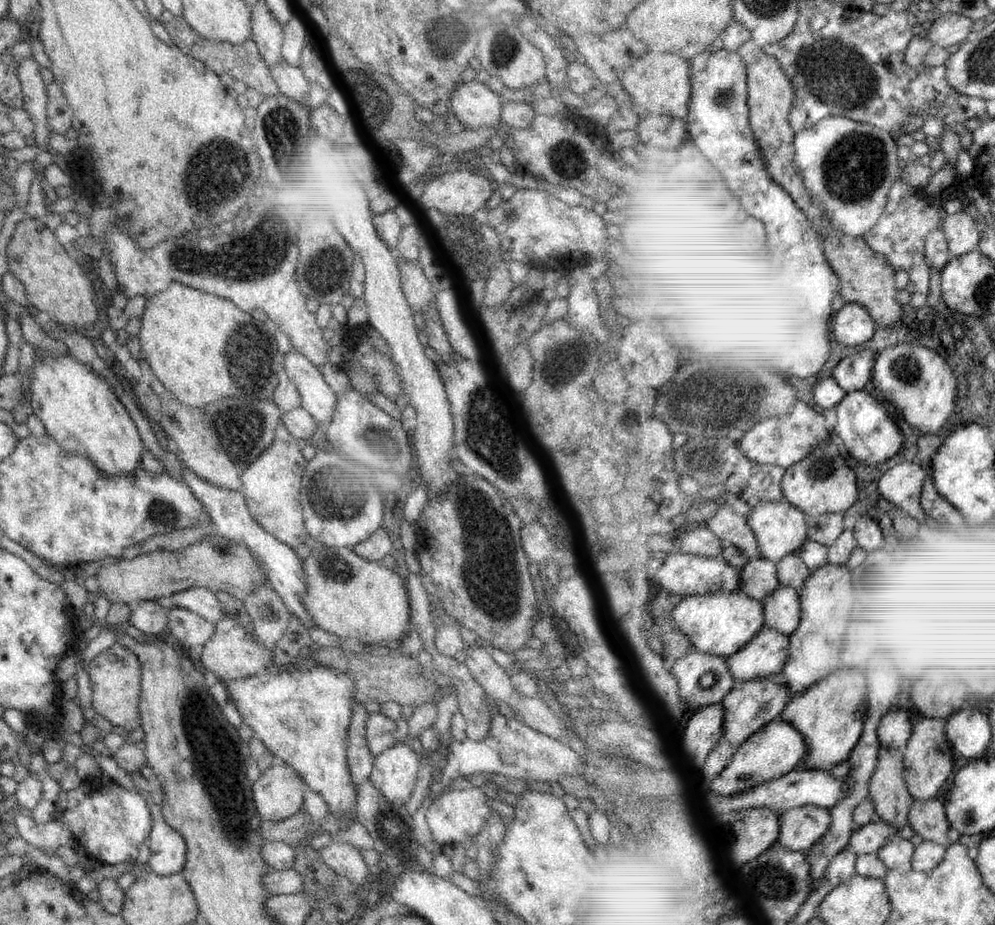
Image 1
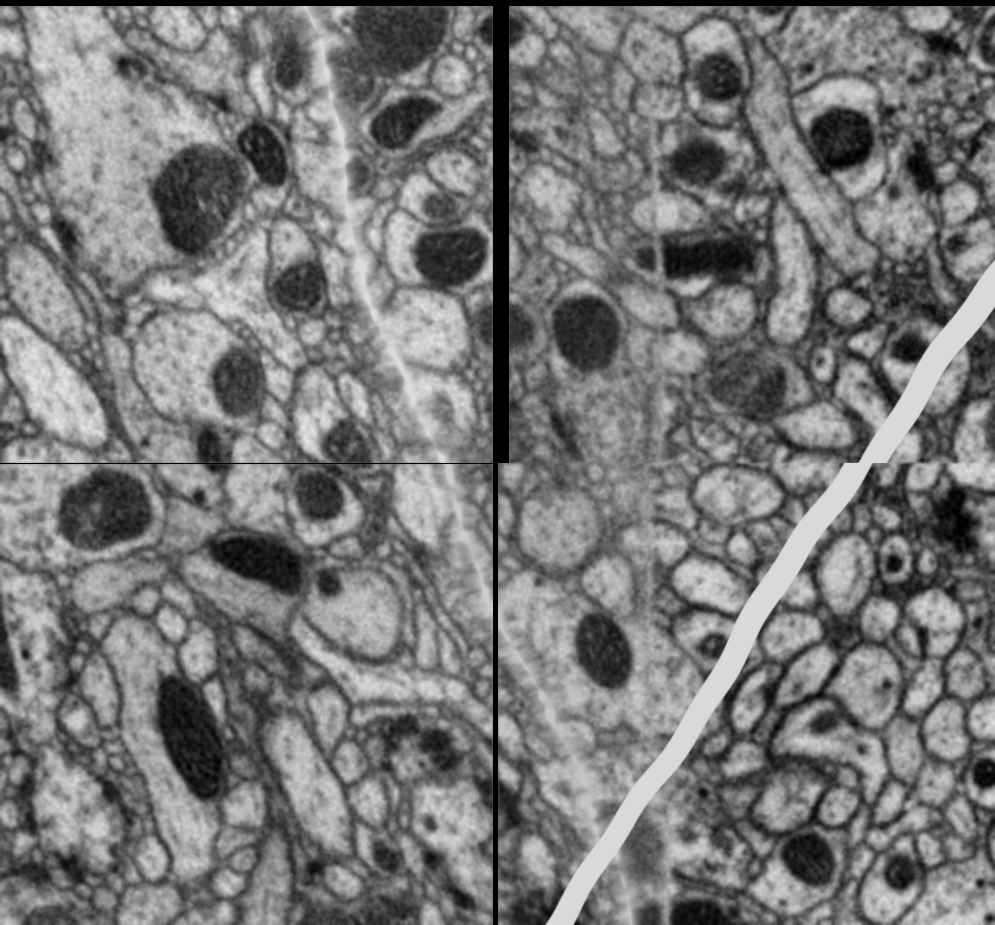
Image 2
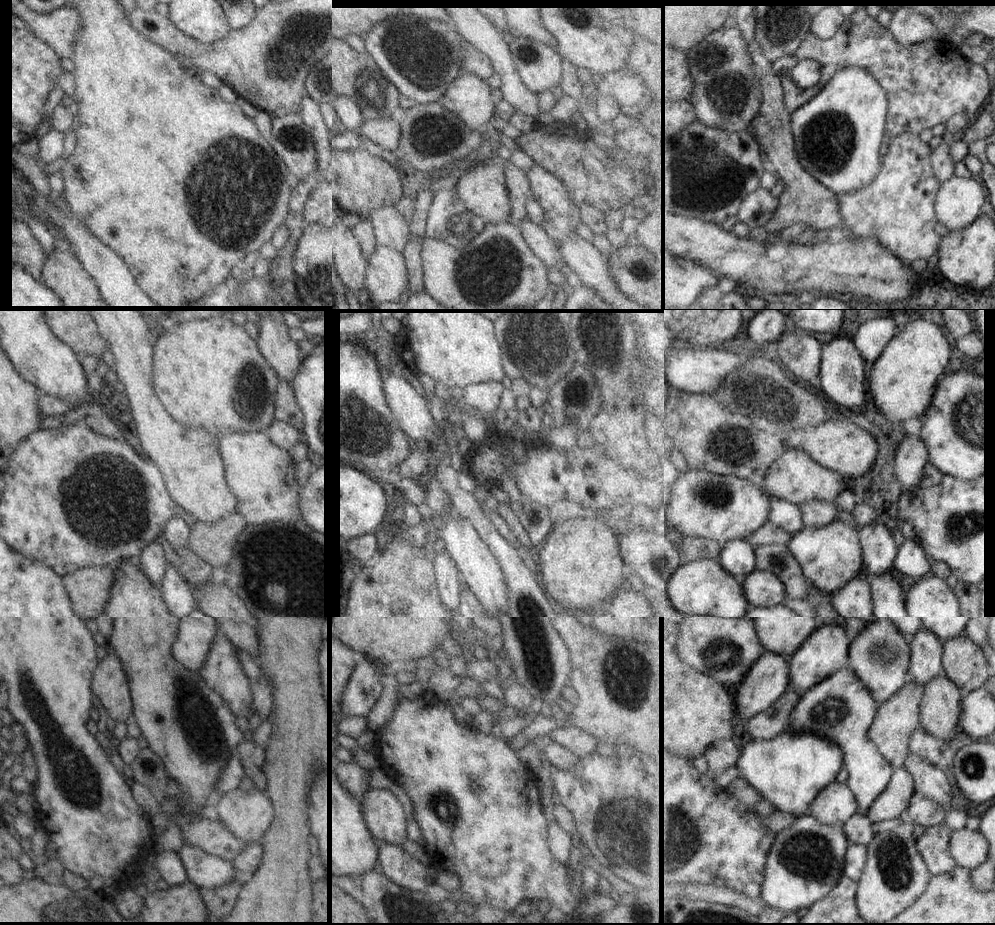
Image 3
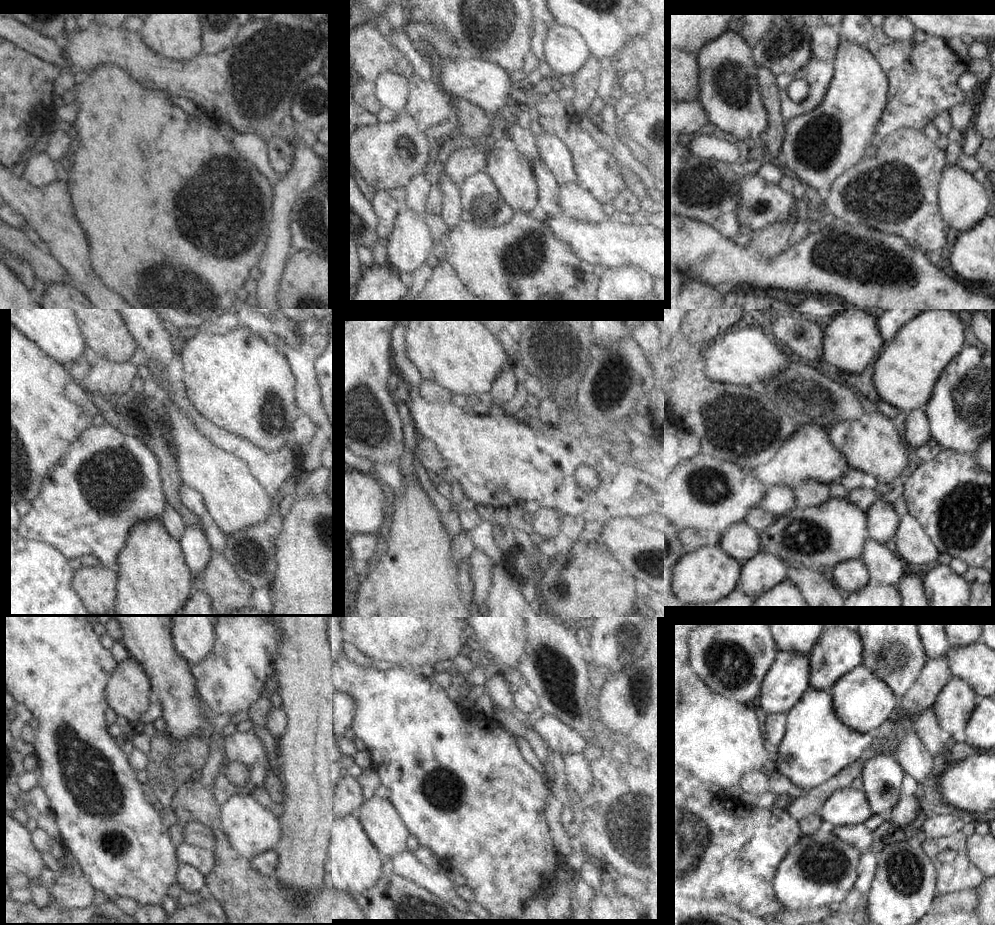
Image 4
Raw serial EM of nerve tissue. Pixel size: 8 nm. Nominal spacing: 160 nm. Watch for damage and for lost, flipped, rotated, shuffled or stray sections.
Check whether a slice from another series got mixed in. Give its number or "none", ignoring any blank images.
none

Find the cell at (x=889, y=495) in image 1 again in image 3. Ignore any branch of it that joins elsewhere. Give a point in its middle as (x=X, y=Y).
(x=913, y=455)

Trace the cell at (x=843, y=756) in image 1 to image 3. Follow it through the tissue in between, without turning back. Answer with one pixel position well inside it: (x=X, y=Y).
(x=881, y=656)

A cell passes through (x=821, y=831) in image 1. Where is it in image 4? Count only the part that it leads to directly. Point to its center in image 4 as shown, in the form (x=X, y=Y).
(x=849, y=807)

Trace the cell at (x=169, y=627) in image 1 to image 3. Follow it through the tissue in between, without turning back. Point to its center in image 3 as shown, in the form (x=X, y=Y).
(x=174, y=589)

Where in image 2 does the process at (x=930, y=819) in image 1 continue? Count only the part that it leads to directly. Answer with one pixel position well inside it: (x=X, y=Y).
(x=938, y=782)

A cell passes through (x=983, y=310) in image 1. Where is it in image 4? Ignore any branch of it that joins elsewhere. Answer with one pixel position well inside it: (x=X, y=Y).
(x=979, y=256)

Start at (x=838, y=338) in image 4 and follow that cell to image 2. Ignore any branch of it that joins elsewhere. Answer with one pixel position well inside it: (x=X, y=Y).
(x=856, y=388)

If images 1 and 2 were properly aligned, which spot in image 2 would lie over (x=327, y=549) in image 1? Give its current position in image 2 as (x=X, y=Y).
(x=302, y=556)

